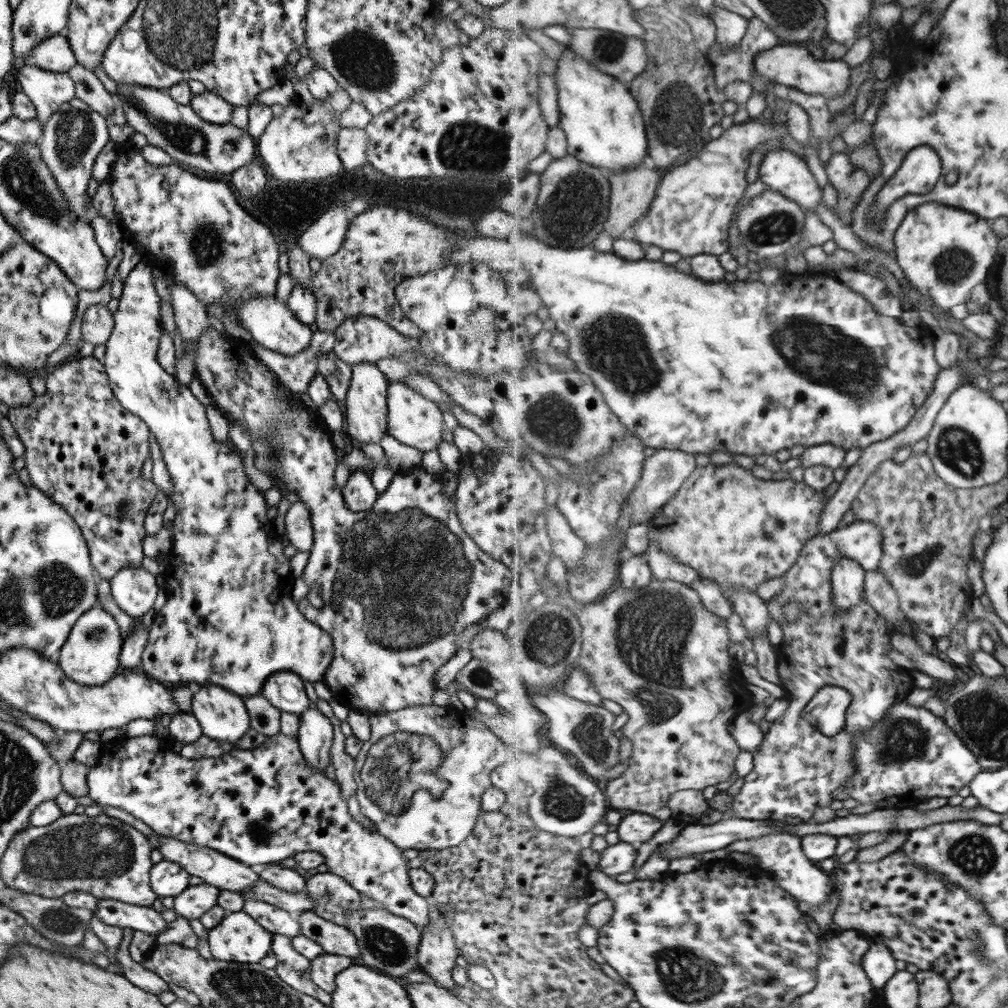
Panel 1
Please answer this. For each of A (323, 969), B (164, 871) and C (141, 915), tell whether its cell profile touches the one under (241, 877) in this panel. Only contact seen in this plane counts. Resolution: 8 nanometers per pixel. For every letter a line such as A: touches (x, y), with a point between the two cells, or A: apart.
A: apart
B: touches (177, 863)
C: apart

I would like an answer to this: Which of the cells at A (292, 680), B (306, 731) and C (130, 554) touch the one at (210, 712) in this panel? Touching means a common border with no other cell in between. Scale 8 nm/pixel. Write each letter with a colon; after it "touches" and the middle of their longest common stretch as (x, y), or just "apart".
A: apart
B: apart
C: apart

